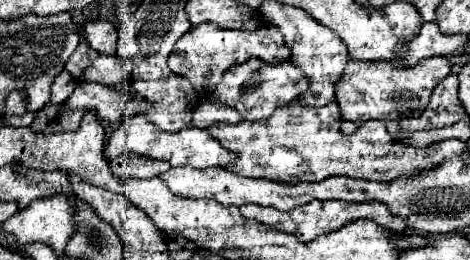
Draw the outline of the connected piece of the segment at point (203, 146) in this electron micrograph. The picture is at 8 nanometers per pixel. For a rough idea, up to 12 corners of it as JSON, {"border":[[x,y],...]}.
{"border":[[143,115],[113,133],[105,155],[125,151],[171,167],[225,167],[237,159],[203,129],[157,129]]}

